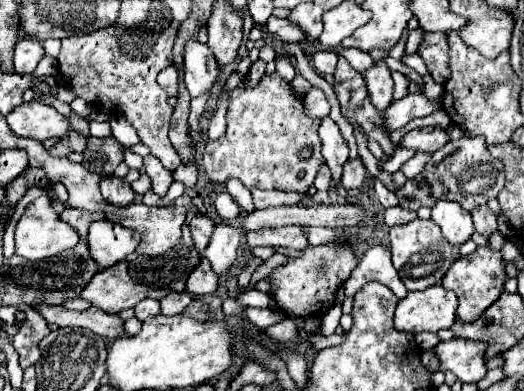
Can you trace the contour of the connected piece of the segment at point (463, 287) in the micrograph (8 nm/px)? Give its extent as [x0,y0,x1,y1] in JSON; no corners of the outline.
[443,246,507,322]

